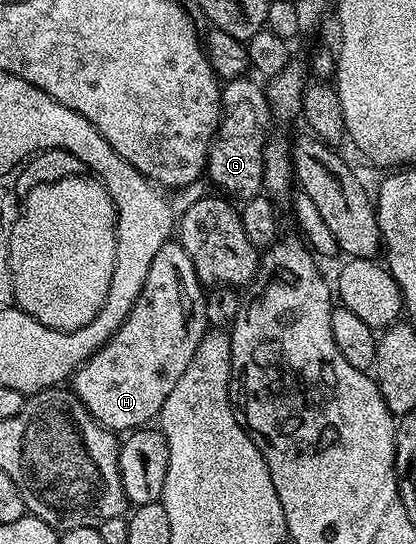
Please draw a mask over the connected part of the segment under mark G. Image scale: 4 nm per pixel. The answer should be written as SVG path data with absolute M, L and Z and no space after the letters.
M247 76L224 83L220 93L219 126L207 153L206 173L226 195L248 200L263 187L263 147L267 141L267 126L271 123L270 108L264 87Z

